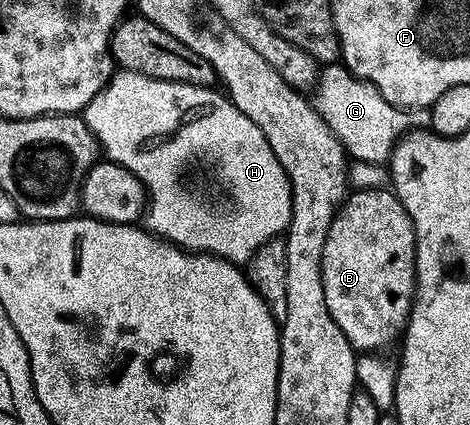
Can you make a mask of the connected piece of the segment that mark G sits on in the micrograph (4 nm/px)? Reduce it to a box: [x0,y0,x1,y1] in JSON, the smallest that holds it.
[313,63,431,162]

